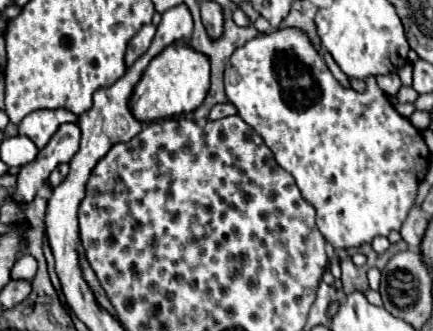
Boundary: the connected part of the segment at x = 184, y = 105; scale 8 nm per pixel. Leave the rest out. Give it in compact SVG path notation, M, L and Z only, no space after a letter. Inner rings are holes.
M173 42L163 48L147 66L141 82L135 86L131 96L131 110L141 122L163 120L193 112L209 92L209 56L195 50L189 42Z

